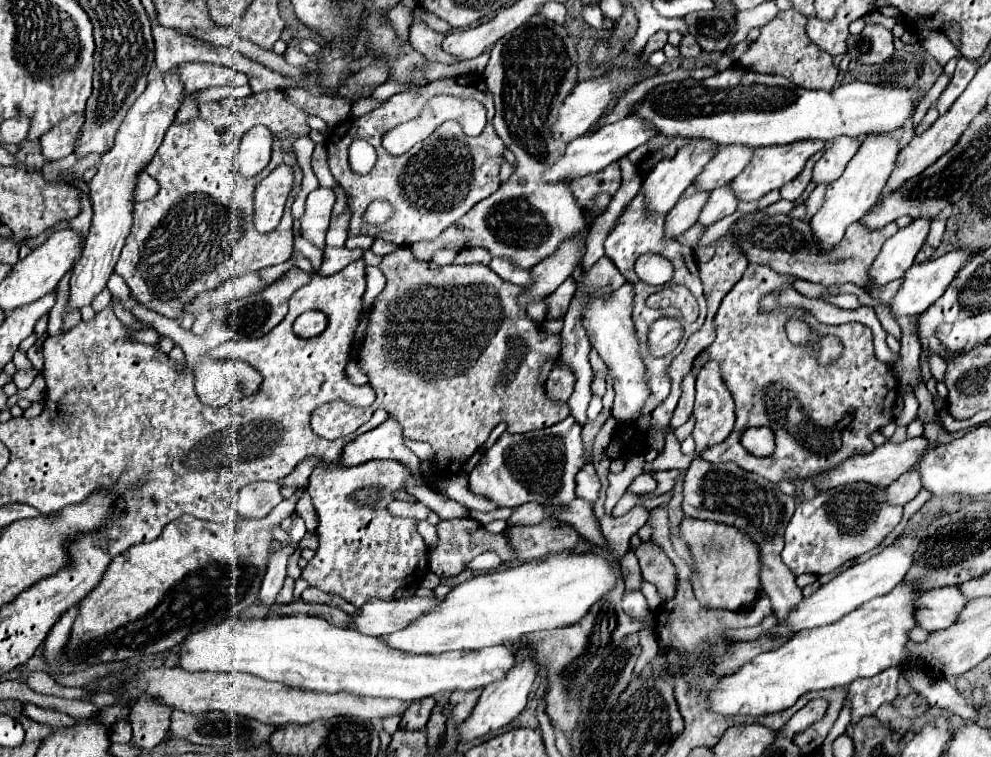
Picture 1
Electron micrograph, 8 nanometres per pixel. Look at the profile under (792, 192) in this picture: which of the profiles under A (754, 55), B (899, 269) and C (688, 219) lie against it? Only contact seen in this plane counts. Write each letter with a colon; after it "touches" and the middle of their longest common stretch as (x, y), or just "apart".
A: apart
B: apart
C: apart

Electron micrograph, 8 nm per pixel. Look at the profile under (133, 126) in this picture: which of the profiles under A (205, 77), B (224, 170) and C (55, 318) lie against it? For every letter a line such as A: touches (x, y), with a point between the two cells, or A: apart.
A: touches (179, 80)
B: touches (126, 238)
C: touches (68, 295)

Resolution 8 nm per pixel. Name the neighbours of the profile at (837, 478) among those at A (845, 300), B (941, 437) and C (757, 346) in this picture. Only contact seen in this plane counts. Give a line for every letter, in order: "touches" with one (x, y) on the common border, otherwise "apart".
A: apart
B: touches (928, 439)
C: touches (844, 461)

